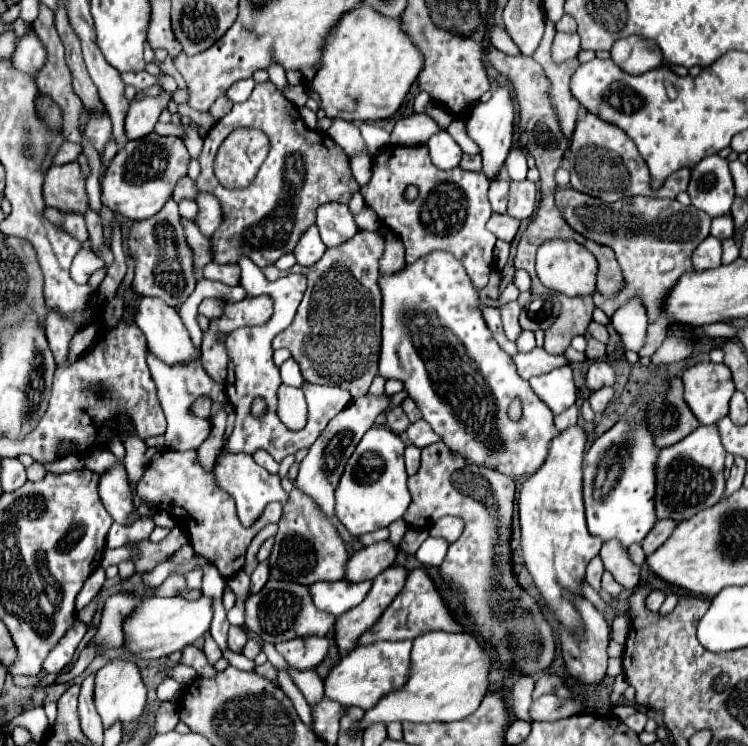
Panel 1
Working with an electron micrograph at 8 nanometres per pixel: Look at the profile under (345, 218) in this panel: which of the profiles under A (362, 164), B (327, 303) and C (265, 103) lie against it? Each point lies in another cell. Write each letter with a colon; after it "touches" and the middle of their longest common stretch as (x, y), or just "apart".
A: apart
B: touches (343, 243)
C: touches (326, 203)

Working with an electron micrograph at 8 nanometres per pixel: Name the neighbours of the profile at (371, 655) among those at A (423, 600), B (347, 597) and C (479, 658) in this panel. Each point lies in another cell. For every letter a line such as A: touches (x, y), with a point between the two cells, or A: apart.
A: touches (384, 640)
B: apart
C: touches (400, 687)

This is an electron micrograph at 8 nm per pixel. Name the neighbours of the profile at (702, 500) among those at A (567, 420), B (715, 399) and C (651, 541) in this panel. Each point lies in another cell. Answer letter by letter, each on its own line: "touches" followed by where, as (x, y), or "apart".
A: apart
B: touches (708, 424)
C: touches (669, 518)

